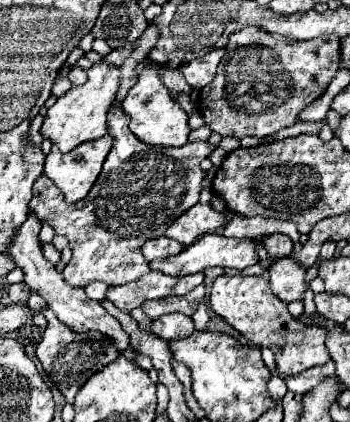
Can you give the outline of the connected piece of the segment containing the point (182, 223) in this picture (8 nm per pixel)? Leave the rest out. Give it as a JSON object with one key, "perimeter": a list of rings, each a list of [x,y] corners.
{"perimeter":[[[197,203],[195,207],[191,207],[191,211],[185,211],[169,229],[167,229],[167,237],[175,239],[183,245],[191,245],[195,243],[201,235],[217,231],[221,227],[227,225],[228,220],[225,212],[215,211],[209,203]]]}

